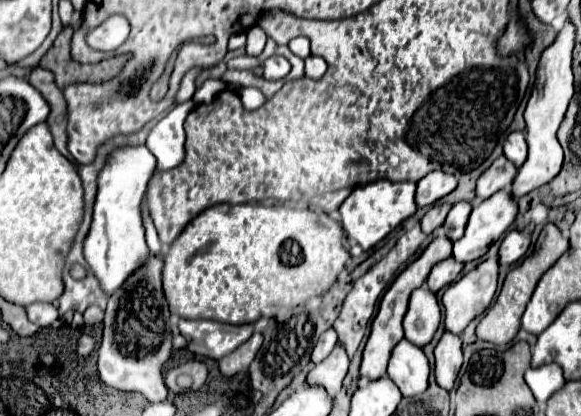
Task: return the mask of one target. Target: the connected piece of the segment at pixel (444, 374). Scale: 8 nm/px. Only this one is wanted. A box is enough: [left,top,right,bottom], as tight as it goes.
[435,333,463,391]

